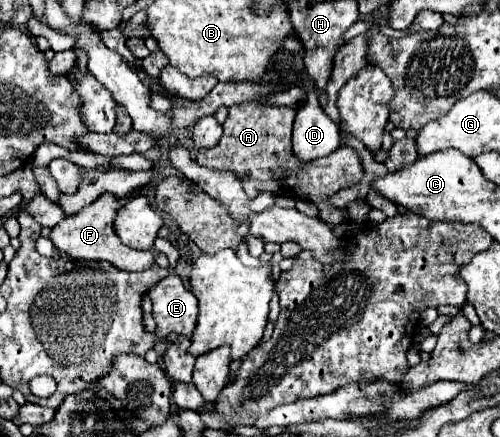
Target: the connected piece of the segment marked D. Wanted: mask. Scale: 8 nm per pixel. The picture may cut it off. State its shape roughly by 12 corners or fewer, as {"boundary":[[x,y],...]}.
{"boundary":[[307,89],[293,123],[293,151],[301,161],[333,153],[339,127]]}

